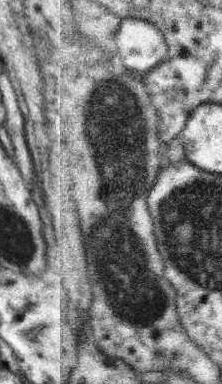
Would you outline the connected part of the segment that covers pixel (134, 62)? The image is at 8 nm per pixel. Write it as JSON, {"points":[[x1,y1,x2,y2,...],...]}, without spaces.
{"points":[[127,17,117,34,119,60,126,68,144,75,170,55,170,44,158,25,142,17]]}

